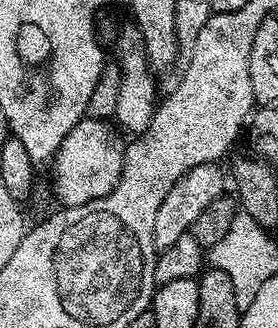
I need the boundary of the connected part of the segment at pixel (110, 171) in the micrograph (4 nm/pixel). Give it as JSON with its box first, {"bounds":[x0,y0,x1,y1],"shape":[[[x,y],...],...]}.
{"bounds":[51,118,126,207],"shape":[[[83,118],[70,130],[55,154],[51,169],[55,171],[55,191],[63,207],[97,201],[116,187],[123,172],[126,144],[117,137],[106,120]]]}

